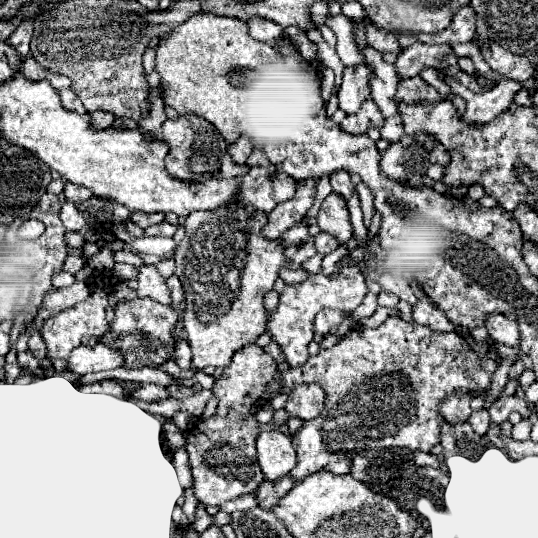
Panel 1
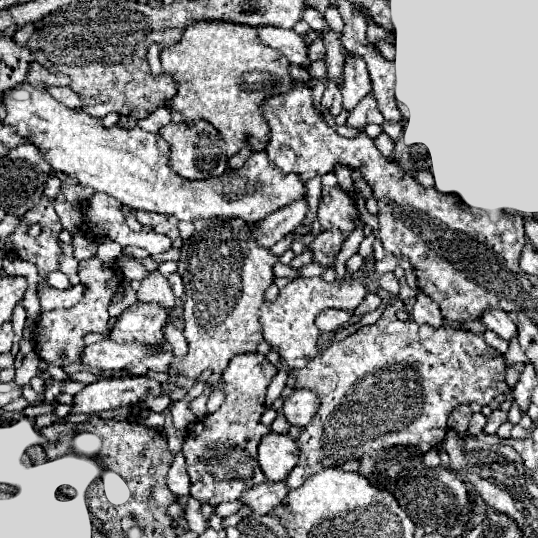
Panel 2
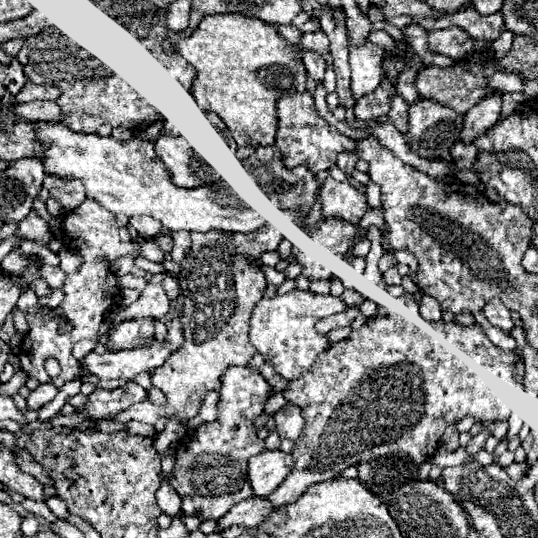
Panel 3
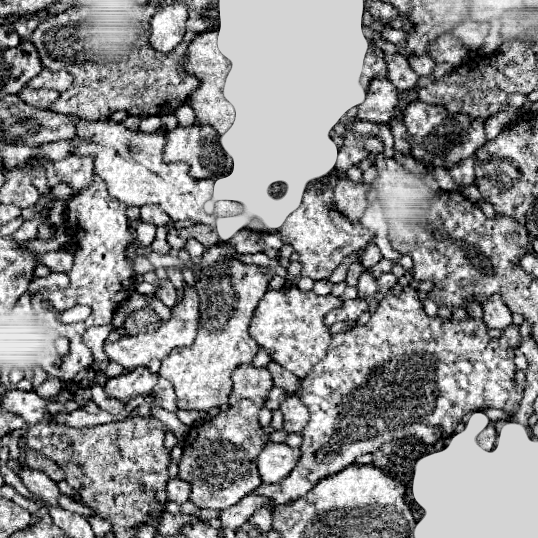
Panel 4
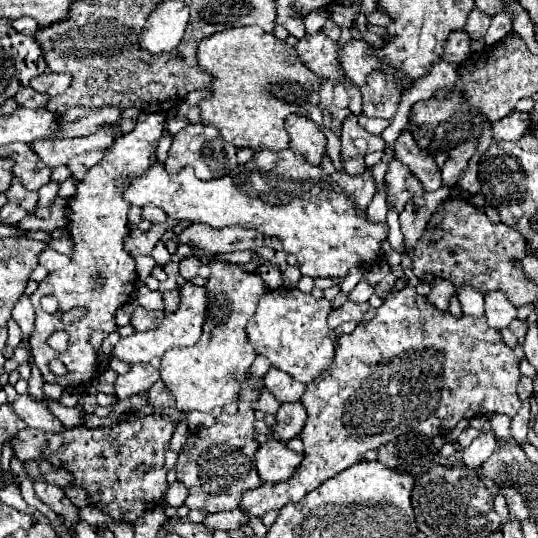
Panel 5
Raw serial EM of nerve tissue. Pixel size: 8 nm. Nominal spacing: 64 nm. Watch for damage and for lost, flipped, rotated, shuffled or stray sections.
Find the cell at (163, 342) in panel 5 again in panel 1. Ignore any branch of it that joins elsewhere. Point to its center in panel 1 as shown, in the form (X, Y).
(84, 361)

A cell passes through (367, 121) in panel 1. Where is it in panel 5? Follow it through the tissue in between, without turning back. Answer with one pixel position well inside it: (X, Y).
(381, 97)

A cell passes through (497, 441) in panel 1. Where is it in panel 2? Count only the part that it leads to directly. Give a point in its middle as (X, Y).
(534, 455)

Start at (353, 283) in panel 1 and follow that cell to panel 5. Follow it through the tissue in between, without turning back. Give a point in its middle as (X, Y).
(290, 328)

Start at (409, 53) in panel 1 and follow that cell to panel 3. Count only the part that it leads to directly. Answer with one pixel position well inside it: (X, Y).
(452, 41)

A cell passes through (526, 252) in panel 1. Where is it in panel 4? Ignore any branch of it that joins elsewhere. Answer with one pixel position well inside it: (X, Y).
(533, 265)

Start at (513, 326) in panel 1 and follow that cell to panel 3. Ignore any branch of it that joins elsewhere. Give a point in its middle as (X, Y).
(500, 316)

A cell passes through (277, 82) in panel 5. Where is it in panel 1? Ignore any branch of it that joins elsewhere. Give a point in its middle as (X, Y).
(211, 67)

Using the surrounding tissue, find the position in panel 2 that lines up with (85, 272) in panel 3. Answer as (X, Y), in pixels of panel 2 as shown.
(95, 260)

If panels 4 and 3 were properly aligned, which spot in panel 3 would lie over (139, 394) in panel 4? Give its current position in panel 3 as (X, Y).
(130, 405)

